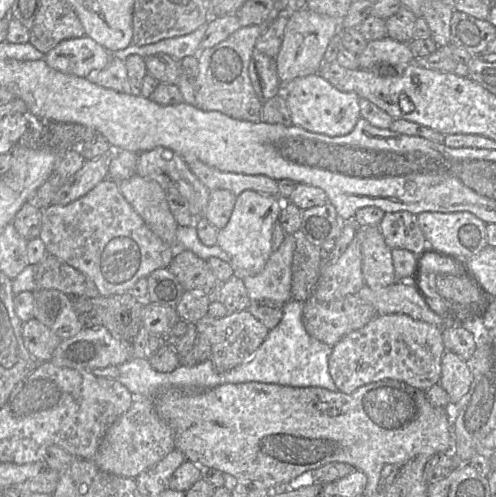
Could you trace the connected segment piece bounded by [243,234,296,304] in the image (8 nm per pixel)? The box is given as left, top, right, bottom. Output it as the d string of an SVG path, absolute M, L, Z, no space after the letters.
M286 235L281 246L271 253L263 270L256 275L243 278L251 301L270 299L285 304L291 300L295 246L295 235Z

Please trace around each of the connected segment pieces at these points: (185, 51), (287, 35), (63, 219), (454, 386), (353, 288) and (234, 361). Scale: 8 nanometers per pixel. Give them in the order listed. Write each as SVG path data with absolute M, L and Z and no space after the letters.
M203 24L187 35L167 38L159 42L143 46L131 44L123 50L110 52L110 54L112 58L115 57L122 61L125 61L128 56L133 54L145 58L150 55L165 53L173 59L180 61L184 57L198 55L200 51L200 43L206 29L207 24Z
M308 8L290 10L287 15L288 23L284 31L283 42L275 57L277 74L283 87L295 78L319 72L329 42L342 29L343 20L315 13Z
M105 179L92 188L87 194L67 205L49 205L42 210L42 227L40 231L40 239L44 242L46 253L56 257L57 259L72 266L76 270L91 279L97 287L100 296L111 296L130 292L135 283L143 277L148 277L152 272L159 268L168 268L177 248L165 243L160 237L153 233L145 224L144 220L135 212L132 206L123 197L118 183Z
M445 351L441 361L439 384L449 395L451 411L470 390L472 373L468 362L451 351Z
M357 228L345 252L332 264L324 264L312 296L319 302L331 302L347 295L355 295L365 285L362 273L361 245L365 228Z
M247 309L222 318L206 315L195 325L198 334L204 335L210 342L212 348L210 361L218 372L229 371L249 359L262 345L269 332Z

